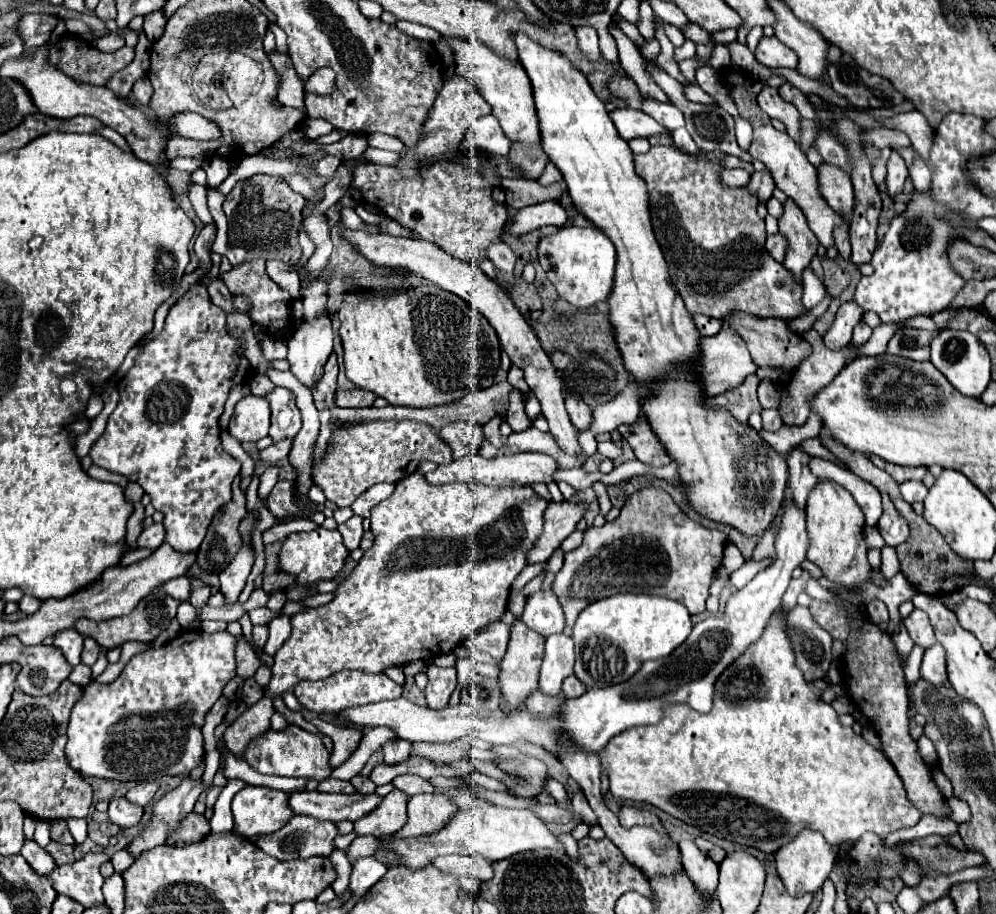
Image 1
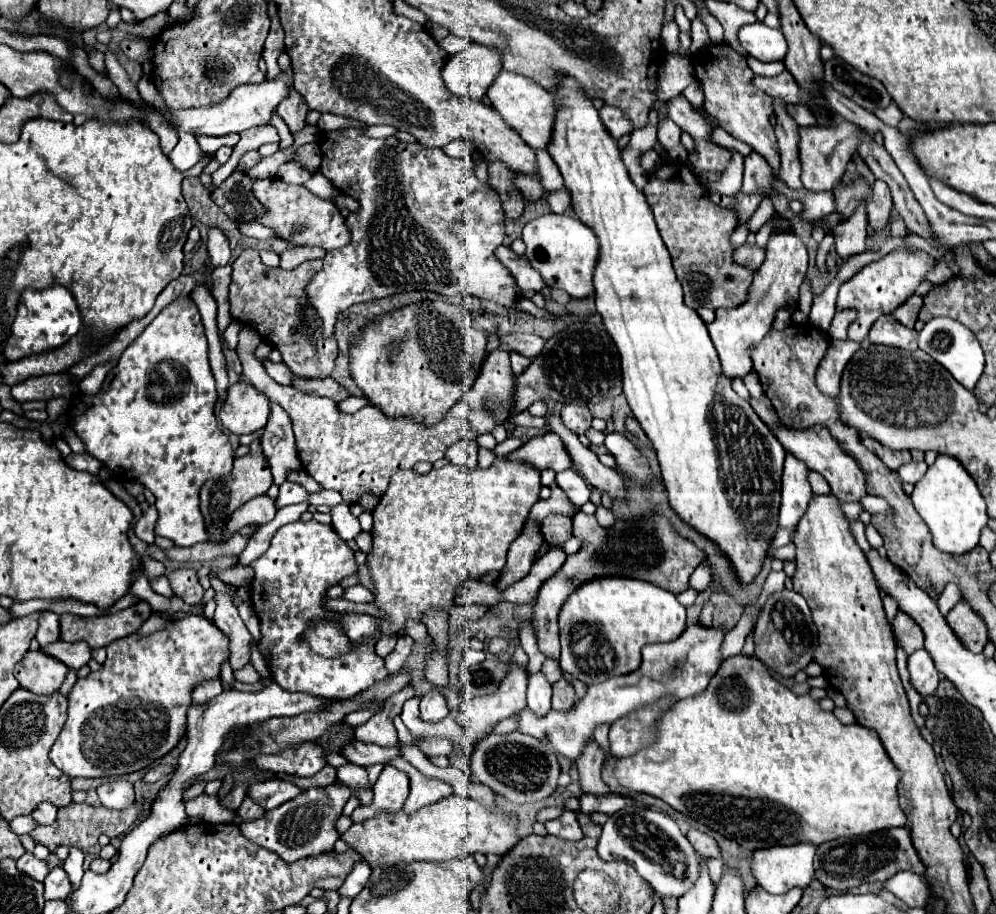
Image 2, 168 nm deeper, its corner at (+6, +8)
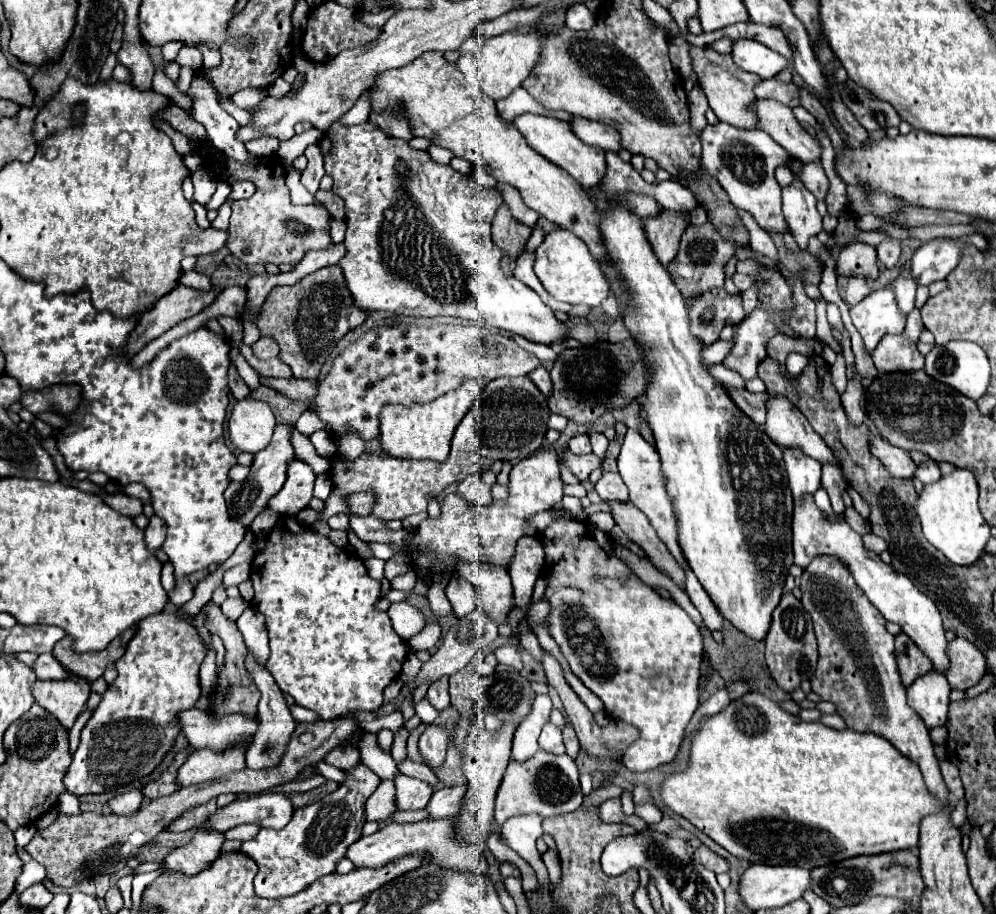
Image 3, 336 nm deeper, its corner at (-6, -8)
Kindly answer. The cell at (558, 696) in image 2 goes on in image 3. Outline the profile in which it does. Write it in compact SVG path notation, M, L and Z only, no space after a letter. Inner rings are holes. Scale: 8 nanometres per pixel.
M566 724L566 728L564 728L564 746L566 746L566 754L570 756L570 758L576 758L578 756L578 752L580 752L580 744L578 744L578 738L576 738L576 732L574 732L574 728L570 726L570 724Z

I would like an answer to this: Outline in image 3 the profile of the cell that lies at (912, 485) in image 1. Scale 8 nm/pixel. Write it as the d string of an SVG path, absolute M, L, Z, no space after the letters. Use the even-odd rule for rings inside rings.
M924 460L922 464L918 464L916 468L916 476L922 480L922 484L930 484L930 482L936 482L940 478L940 468L938 468L938 462L936 460Z

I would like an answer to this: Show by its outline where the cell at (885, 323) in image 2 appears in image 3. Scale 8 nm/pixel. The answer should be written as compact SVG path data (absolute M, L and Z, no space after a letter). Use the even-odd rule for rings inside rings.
M914 308L908 316L906 330L898 336L884 336L880 344L872 352L874 366L878 372L916 372L924 368L924 356L918 352L916 342L920 332L924 330L921 313Z

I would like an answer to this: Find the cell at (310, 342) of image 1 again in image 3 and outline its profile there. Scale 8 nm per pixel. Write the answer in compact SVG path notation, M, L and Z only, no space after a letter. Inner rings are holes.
M334 122L332 128L328 128L328 132L322 134L320 142L318 142L322 156L324 156L324 168L326 174L330 174L334 178L334 186L332 190L344 200L344 210L346 210L346 238L344 238L344 246L346 246L346 256L340 260L340 266L344 268L344 276L348 282L348 288L352 292L354 304L366 312L376 312L376 310L388 310L394 314L404 314L404 316L454 316L454 318L462 318L462 320L472 320L478 324L486 324L486 326L494 326L506 332L514 332L520 334L532 342L538 344L546 344L550 346L552 342L562 342L564 338L568 338L568 328L554 316L554 312L540 300L540 296L528 288L526 284L522 284L516 278L508 278L502 274L500 270L500 258L502 252L500 248L492 242L490 238L490 226L492 226L492 218L496 214L496 210L502 206L502 196L494 190L494 188L484 188L480 186L474 176L464 176L456 170L452 170L450 166L442 166L436 164L428 152L424 150L414 150L410 148L410 144L406 140L396 140L386 136L384 132L380 132L380 128L376 128L376 124L372 122L364 122L364 124L356 124L356 126L346 126L342 122Z

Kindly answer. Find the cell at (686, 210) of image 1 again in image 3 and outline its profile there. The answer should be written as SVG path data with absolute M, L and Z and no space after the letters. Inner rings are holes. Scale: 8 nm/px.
M706 292L694 298L692 302L694 302L690 308L692 336L700 336L700 340L704 340L704 346L710 346L720 338L724 324L738 324L744 318L740 294L730 296L726 292L722 296L716 292Z

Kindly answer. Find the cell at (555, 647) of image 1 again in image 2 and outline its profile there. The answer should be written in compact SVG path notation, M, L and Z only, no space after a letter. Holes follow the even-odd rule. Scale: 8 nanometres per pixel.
M534 672L528 682L528 708L534 710L538 716L544 716L550 710L552 698L552 684L540 672Z

